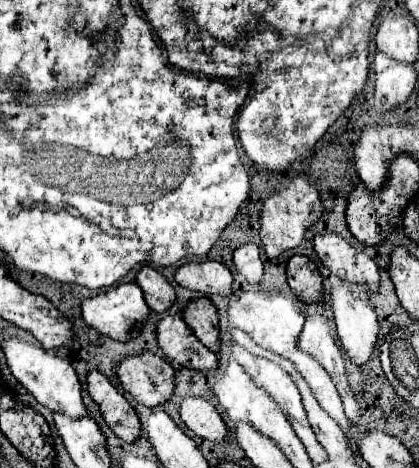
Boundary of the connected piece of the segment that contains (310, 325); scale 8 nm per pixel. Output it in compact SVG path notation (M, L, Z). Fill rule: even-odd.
M309 309L305 327L299 335L299 347L323 365L323 369L331 375L339 397L353 397L343 367L343 355L329 331L327 319L319 309Z

